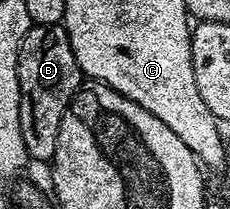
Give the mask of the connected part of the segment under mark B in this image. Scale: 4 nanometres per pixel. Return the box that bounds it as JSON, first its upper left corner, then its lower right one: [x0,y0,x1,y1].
[18,25,84,163]

